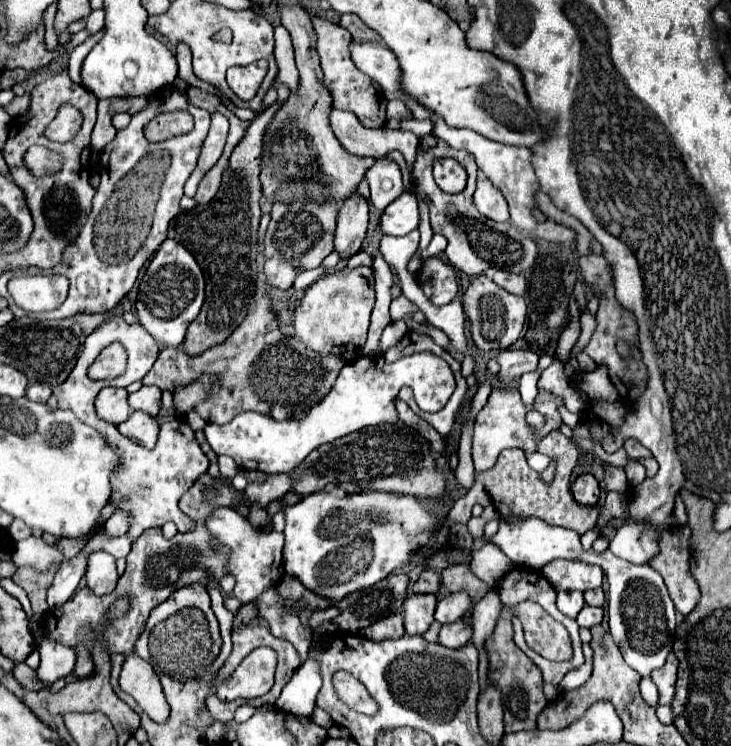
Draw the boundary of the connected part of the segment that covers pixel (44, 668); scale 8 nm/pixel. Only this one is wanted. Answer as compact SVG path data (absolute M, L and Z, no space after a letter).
M39 629L39 633L41 633L43 641L41 641L41 649L39 649L41 665L37 669L37 677L45 685L51 685L57 679L63 679L63 677L71 675L73 665L75 665L75 651L61 645L61 643L55 643L55 641L47 639L43 629Z

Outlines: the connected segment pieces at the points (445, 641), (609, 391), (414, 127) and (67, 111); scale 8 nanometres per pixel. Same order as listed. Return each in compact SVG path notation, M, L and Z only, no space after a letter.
M459 619L455 623L449 623L449 625L443 625L441 633L439 633L439 643L445 645L445 647L451 647L451 649L457 649L457 647L463 647L469 643L473 635L473 629L467 621Z
M599 365L595 371L585 373L581 389L591 399L603 399L603 401L617 401L617 391L609 381L609 373L605 365Z
M403 119L401 121L401 127L399 129L409 129L409 131L413 131L413 133L417 133L419 137L425 137L425 135L429 135L431 131L433 131L433 125L431 125L431 121L415 121L415 119Z
M63 103L63 107L59 107L55 119L47 125L47 131L45 131L47 139L59 141L59 143L71 141L79 133L81 117L83 117L83 113L77 107Z

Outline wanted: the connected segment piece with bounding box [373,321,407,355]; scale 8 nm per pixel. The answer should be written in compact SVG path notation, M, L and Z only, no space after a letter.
M393 321L393 323L389 323L385 327L385 331L381 335L381 341L379 341L379 347L373 351L373 355L385 355L385 351L389 347L393 347L405 333L407 333L405 321Z

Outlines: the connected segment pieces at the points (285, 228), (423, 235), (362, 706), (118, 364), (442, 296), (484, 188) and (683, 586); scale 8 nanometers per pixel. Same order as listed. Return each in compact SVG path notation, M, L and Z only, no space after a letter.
M305 201L305 203L273 203L271 223L263 241L263 271L267 283L277 289L293 287L295 277L305 269L315 269L333 251L337 203L335 201Z
M412 184L411 192L416 195L419 203L420 223L418 230L420 232L420 243L416 254L421 257L421 252L429 245L434 235L434 231L430 225L428 206L424 201L421 201L421 197L417 195L415 184Z
M335 673L333 675L333 685L337 695L355 711L361 711L365 715L375 715L377 713L377 703L371 699L363 683L359 683L355 677L349 673Z
M113 343L105 347L95 363L89 367L89 377L91 379L113 379L123 375L127 369L127 351L123 351L121 343Z
M439 257L423 259L417 281L433 305L445 305L455 297L455 269Z
M489 179L477 181L473 201L475 201L481 215L485 215L493 221L509 221L507 201L503 199L503 195L499 195L499 191L495 191L495 187L491 187Z
M673 525L663 531L659 541L659 555L649 561L649 565L659 571L665 579L669 595L675 603L675 609L681 615L689 615L699 601L699 585L691 577L691 529L683 525Z

